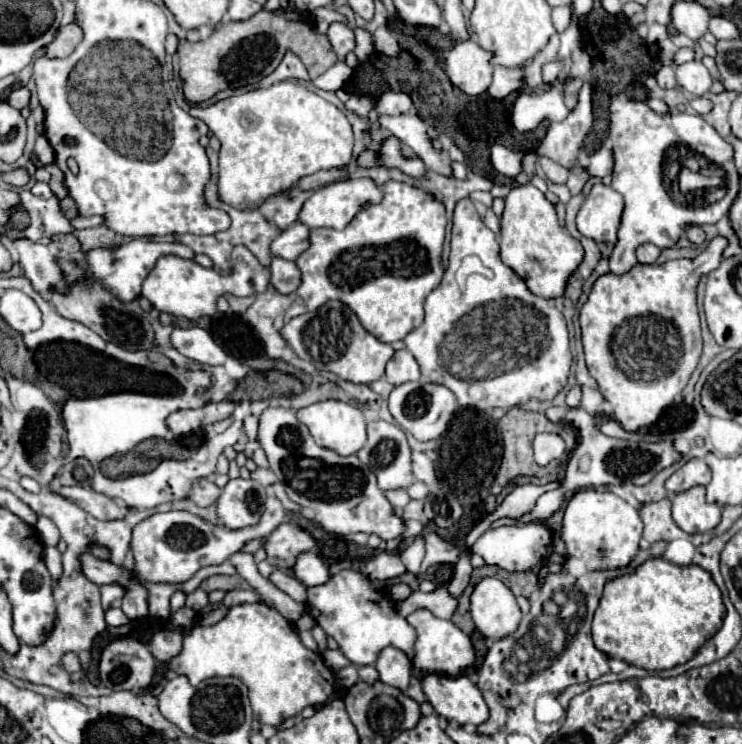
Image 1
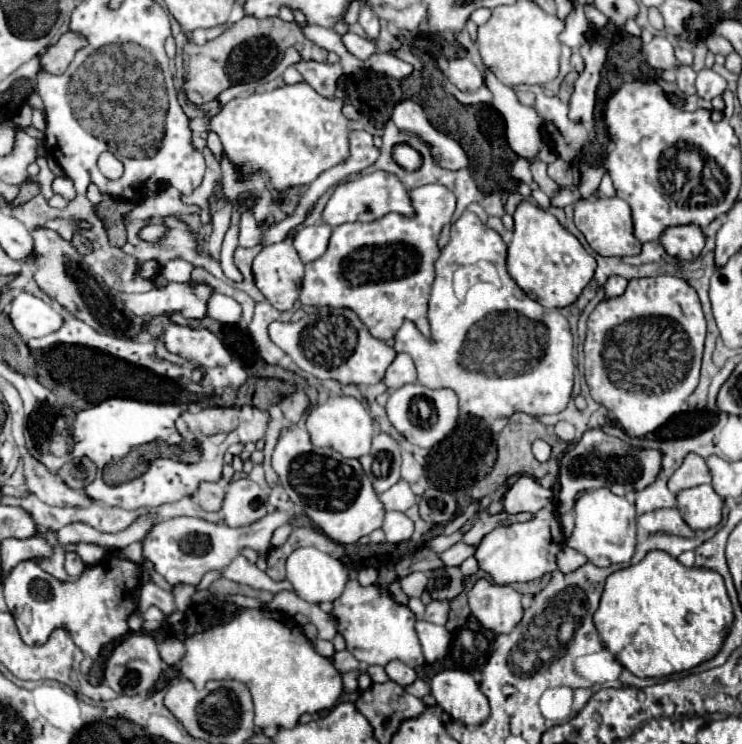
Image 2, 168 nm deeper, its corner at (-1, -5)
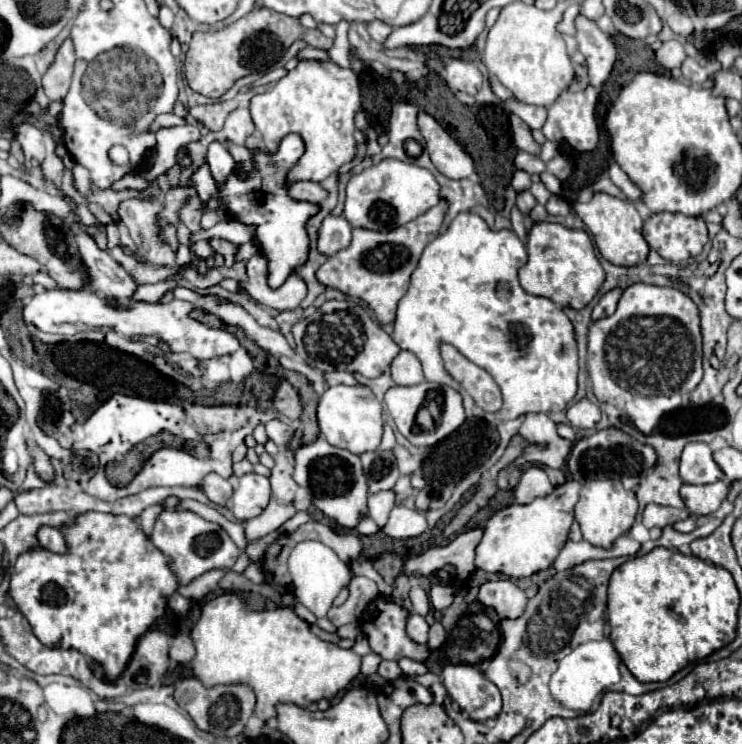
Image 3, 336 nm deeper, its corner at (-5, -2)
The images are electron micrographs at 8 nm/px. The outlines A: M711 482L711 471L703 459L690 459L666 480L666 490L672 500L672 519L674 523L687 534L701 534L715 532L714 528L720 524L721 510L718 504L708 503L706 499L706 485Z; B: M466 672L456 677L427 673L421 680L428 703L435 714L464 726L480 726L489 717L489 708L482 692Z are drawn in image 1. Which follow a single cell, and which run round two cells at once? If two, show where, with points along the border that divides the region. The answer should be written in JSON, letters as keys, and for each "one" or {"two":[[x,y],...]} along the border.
{"A":{"two":[[704,486],[693,485],[674,496]]},"B":"one"}

